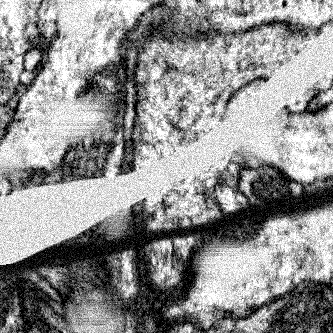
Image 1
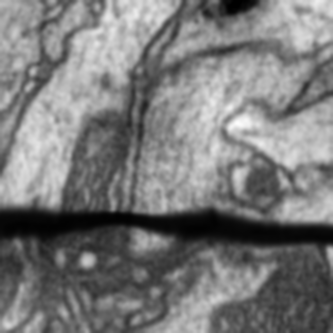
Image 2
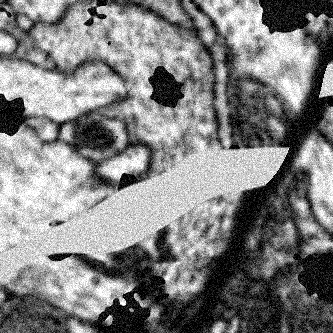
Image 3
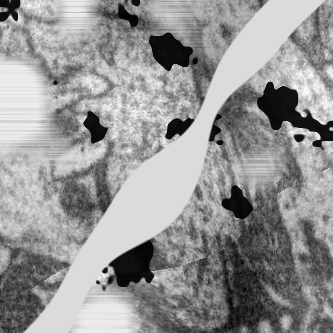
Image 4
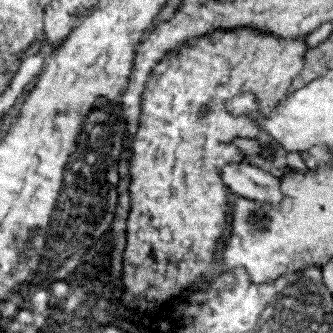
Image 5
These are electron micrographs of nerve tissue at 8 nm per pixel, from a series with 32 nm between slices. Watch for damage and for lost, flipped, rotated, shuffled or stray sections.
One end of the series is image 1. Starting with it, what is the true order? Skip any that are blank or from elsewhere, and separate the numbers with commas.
1, 3, 2, 4, 5

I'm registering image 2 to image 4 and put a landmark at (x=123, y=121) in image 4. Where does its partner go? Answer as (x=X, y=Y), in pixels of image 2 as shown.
(x=205, y=175)

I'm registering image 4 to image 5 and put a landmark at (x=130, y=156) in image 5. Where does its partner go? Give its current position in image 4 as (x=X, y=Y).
(x=229, y=160)

